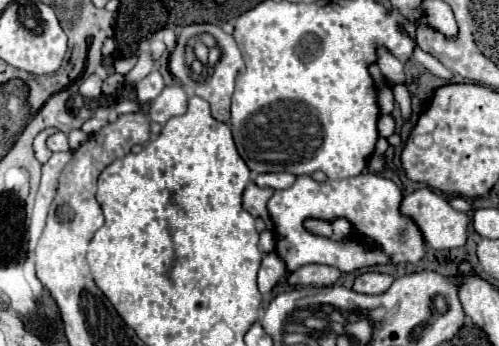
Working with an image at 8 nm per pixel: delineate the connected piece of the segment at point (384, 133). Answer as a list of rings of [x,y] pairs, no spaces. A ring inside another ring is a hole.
[[[391,114],[381,115],[378,121],[378,133],[380,137],[388,138],[396,132],[396,122]]]

